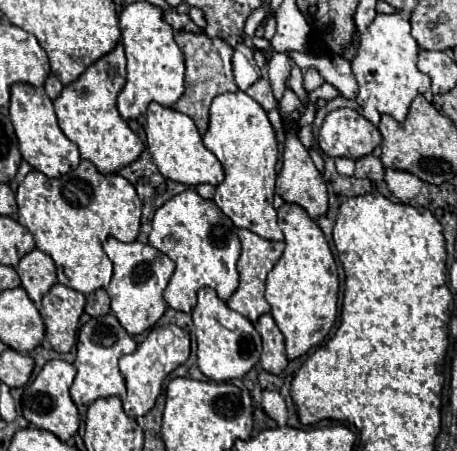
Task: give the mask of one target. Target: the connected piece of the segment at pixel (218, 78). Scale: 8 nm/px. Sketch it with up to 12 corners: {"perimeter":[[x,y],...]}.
{"perimeter":[[178,32],[186,90],[172,108],[208,130],[214,96],[238,90],[234,50],[204,32]]}

